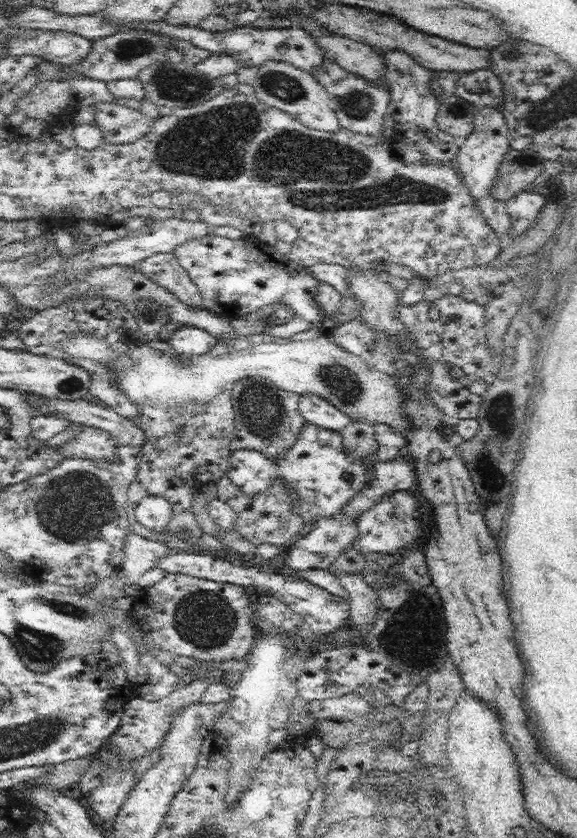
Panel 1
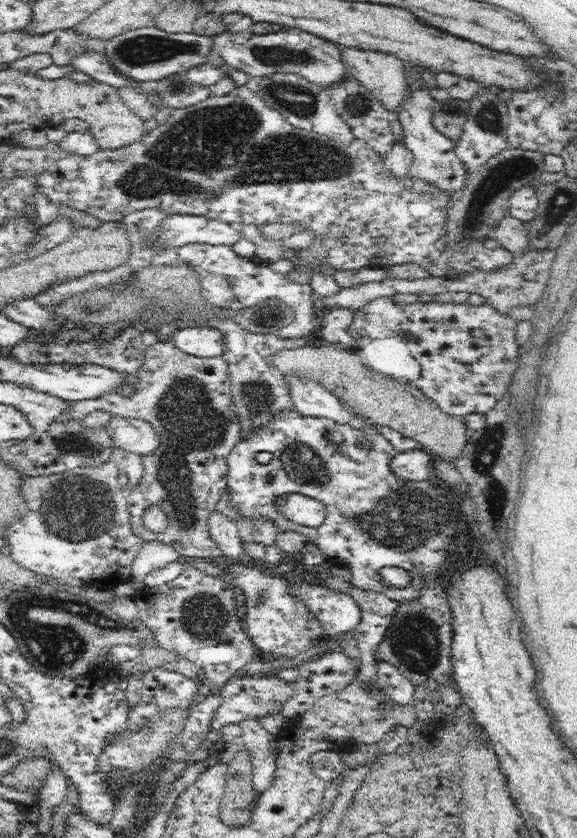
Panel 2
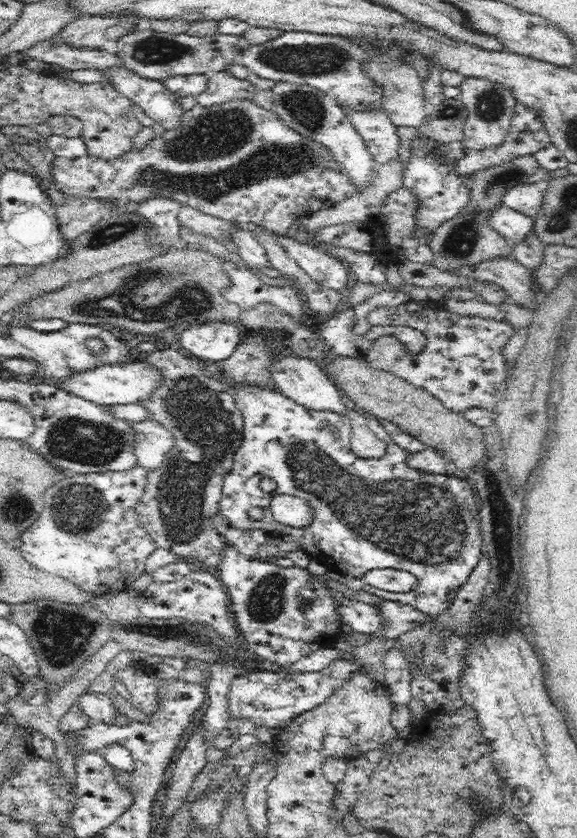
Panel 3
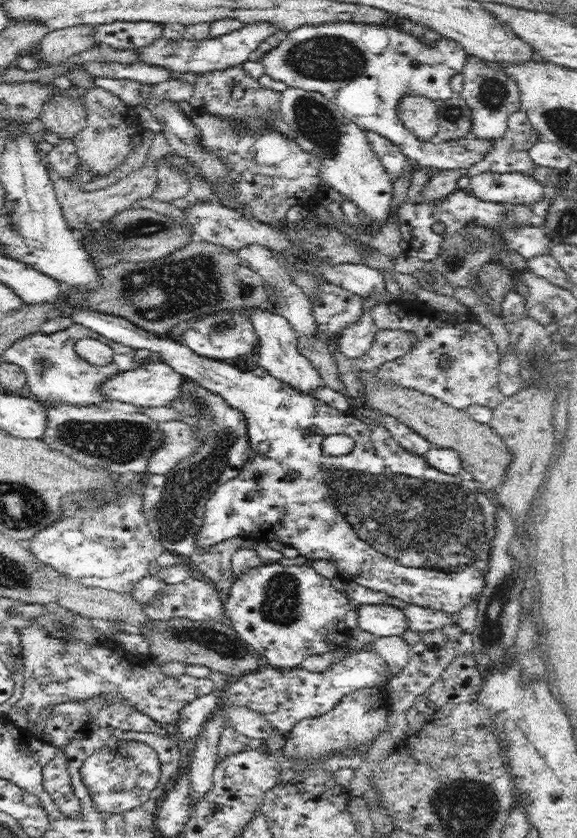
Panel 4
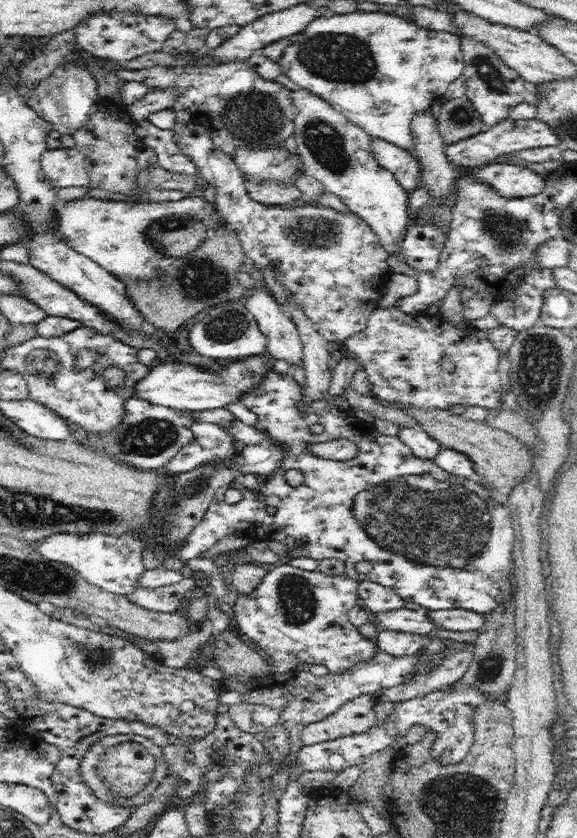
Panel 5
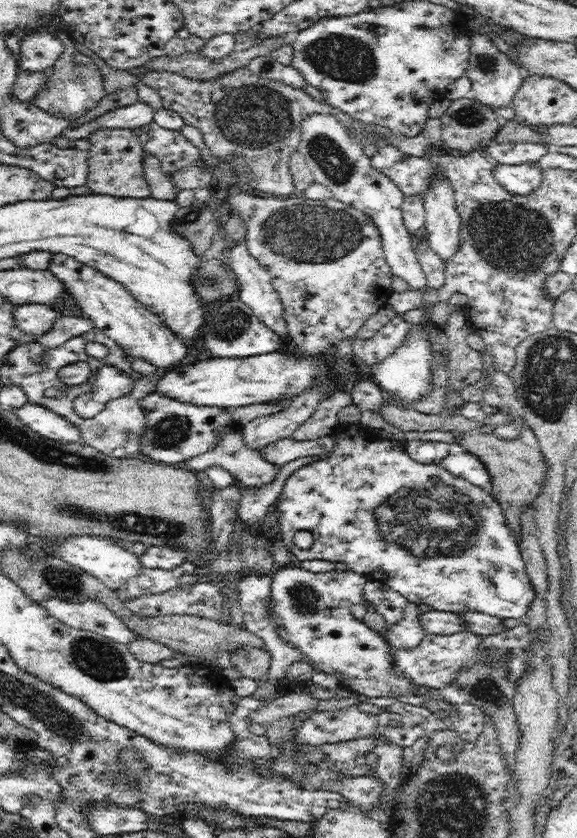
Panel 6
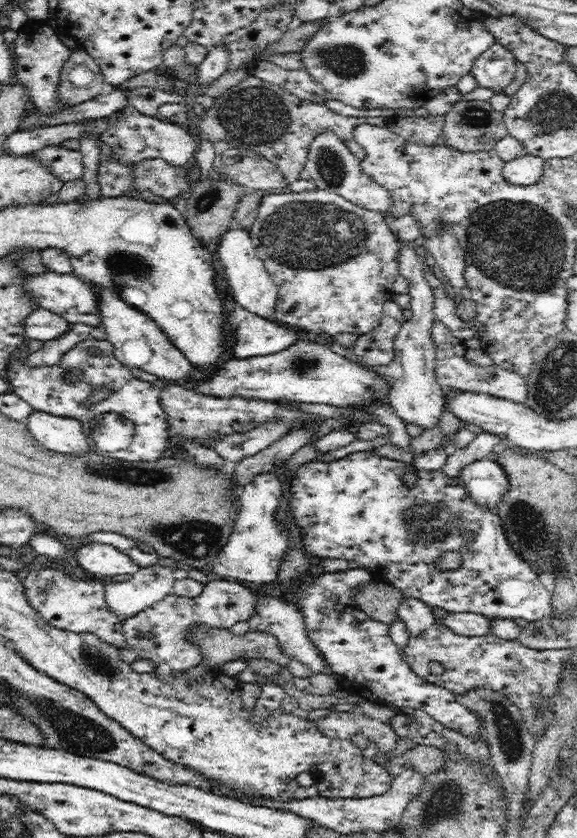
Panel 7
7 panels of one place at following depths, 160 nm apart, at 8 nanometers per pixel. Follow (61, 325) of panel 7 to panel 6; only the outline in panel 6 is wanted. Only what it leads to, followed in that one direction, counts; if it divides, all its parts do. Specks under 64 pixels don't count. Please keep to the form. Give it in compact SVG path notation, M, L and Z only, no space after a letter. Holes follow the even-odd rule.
M44 303L14 305L12 311L14 324L22 333L32 333L36 336L44 334L58 315L60 312Z

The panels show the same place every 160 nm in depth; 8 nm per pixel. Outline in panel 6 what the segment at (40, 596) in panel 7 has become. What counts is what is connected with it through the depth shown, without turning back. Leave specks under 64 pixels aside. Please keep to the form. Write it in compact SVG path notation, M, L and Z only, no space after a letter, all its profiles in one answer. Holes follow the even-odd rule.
M49 598L44 602L46 610L64 624L75 629L94 631L119 643L130 644L138 636L120 620L114 612L97 600L82 604L70 604L65 600Z

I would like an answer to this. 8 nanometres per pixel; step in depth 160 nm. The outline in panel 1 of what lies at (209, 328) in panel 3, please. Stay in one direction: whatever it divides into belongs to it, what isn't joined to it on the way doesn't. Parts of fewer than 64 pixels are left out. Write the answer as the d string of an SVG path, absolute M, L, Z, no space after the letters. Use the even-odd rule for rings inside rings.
M182 324L171 328L176 328L176 332L166 341L180 355L203 355L211 352L217 343L214 335L198 327Z

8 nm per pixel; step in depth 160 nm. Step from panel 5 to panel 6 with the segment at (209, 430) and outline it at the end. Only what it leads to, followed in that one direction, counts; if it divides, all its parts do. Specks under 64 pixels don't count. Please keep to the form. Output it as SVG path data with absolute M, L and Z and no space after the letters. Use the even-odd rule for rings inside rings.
M224 428L213 446L214 448L212 448L212 450L204 452L204 454L198 454L198 456L192 456L190 460L184 461L178 466L183 465L186 469L194 471L201 476L203 476L203 473L208 468L218 466L230 472L236 481L243 483L248 486L248 488L266 486L266 484L270 484L270 482L276 478L279 470L276 469L274 465L264 461L259 450L251 448L251 446L246 443L246 439L244 439L240 429L235 431Z

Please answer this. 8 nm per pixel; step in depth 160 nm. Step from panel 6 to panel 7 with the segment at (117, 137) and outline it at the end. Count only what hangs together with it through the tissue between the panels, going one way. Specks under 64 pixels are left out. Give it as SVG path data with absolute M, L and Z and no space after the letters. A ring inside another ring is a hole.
M101 154L99 156L95 179L100 196L136 195L146 202L163 203L167 200L154 195L150 190L137 190L134 185L134 164L120 161L116 155Z

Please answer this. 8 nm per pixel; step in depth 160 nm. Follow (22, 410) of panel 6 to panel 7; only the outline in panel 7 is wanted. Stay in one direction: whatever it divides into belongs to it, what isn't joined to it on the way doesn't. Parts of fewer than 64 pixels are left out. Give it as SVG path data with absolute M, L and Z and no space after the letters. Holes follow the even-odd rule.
M33 410L26 424L36 440L40 440L50 450L68 454L92 450L85 438L82 422L78 419Z

